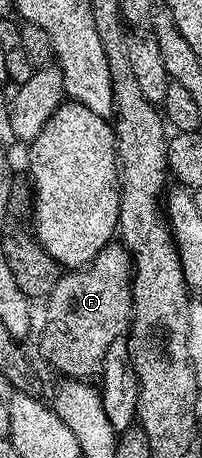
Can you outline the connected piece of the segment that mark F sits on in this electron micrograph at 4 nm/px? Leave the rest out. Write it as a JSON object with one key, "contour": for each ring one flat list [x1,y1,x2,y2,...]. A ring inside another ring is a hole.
{"contour":[[109,244,89,266,65,273,46,299,44,331,40,334,40,354,68,380,92,380,101,373,110,344,121,339,132,321,132,259,123,245]]}

